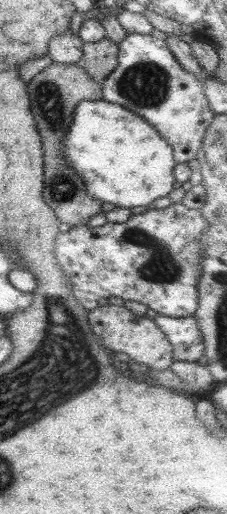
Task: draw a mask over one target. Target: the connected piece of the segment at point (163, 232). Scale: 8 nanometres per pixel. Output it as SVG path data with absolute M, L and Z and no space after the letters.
M179 202L163 209L153 209L141 215L130 215L123 223L110 223L97 227L87 224L63 228L55 235L54 251L69 292L86 310L97 306L99 299L119 297L124 301L137 301L167 317L193 316L197 309L197 279L200 276L200 261L203 251L199 247L199 235L207 229L207 221L201 212L184 207Z

